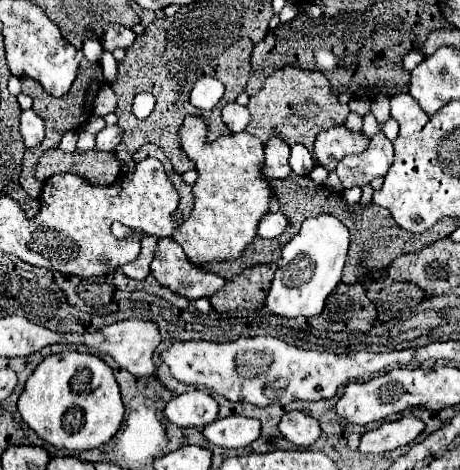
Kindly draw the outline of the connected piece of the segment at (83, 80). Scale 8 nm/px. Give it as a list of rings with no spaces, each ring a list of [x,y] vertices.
[[[87,59],[81,61],[77,79],[73,81],[71,91],[69,91],[65,97],[59,97],[59,99],[51,97],[51,95],[45,93],[43,87],[41,87],[37,81],[33,81],[33,79],[23,79],[23,81],[21,81],[21,83],[23,83],[23,93],[25,93],[25,95],[31,95],[31,99],[33,99],[33,111],[45,121],[45,143],[57,145],[57,143],[61,141],[61,137],[65,135],[65,131],[77,129],[77,127],[81,127],[81,125],[87,121],[87,117],[89,117],[91,111],[85,109],[85,103],[87,103],[87,97],[89,97],[91,81],[101,81],[101,85],[103,85],[103,75],[101,75],[101,65],[99,65],[99,63],[89,63]]]

